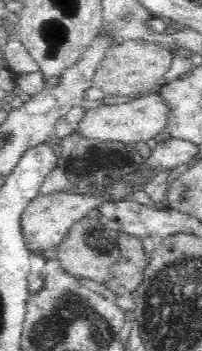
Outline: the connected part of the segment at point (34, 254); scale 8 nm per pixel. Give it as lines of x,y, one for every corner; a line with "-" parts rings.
77,193
38,195
21,217
22,238
26,252
32,259
42,260
43,264
57,261
57,254
66,233
94,208
100,208
97,197
86,197

